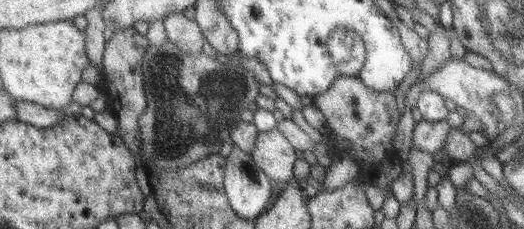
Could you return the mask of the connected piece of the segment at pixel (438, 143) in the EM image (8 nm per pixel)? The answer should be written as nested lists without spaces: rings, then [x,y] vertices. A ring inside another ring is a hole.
[[[447,119],[443,121],[421,120],[414,125],[411,146],[415,150],[425,152],[426,155],[432,155],[446,146],[449,133],[451,133],[451,126],[447,123]]]

